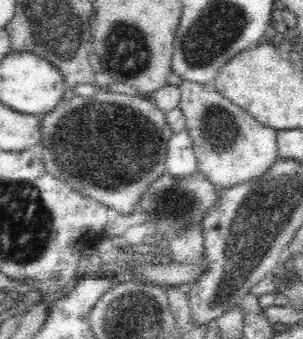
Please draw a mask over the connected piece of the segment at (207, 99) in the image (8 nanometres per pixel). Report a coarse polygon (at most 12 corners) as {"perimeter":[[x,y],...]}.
{"perimeter":[[182,81],[197,172],[219,188],[263,176],[276,133],[215,86]]}

